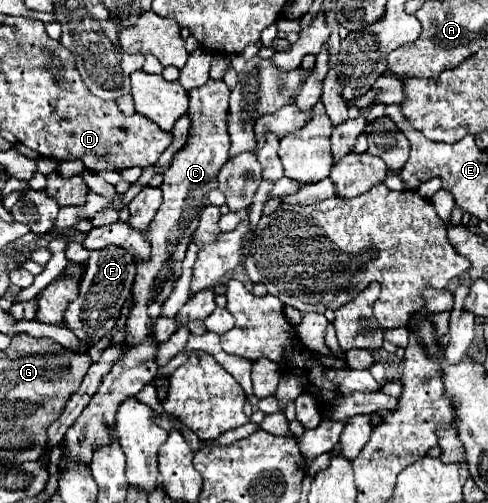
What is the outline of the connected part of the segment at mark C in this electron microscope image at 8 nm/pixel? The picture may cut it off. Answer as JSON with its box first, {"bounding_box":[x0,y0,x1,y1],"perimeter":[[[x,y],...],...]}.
{"bounding_box":[64,80,230,464],"perimeter":[[[208,80],[202,88],[190,90],[190,132],[184,148],[174,154],[172,166],[164,172],[162,180],[162,206],[158,208],[154,220],[146,230],[146,240],[150,240],[150,258],[136,260],[136,280],[132,286],[132,308],[128,312],[126,322],[126,340],[128,350],[114,362],[112,370],[102,378],[98,392],[90,400],[90,404],[82,410],[76,422],[68,428],[64,442],[68,442],[70,454],[74,460],[86,460],[90,464],[94,448],[100,444],[110,444],[114,440],[114,416],[118,412],[118,404],[136,396],[146,384],[150,384],[158,372],[158,364],[154,360],[154,352],[158,342],[154,340],[154,324],[162,312],[162,304],[174,290],[174,282],[182,274],[182,260],[186,256],[186,248],[192,240],[194,230],[198,228],[200,210],[208,204],[208,192],[218,188],[218,172],[228,162],[230,136],[226,132],[226,116],[228,116],[228,96],[230,90],[224,80]]]}

